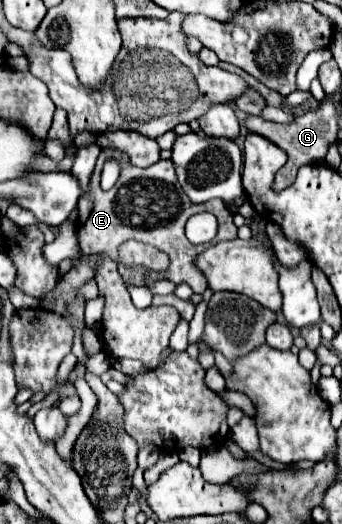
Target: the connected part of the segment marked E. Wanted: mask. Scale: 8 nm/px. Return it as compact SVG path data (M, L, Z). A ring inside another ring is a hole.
M112 147L102 149L98 161L96 161L96 169L92 173L90 179L90 187L88 193L82 195L82 199L78 201L78 209L80 209L80 217L78 217L78 241L80 241L80 249L84 253L100 253L106 251L108 255L114 255L116 249L128 241L128 239L136 239L148 245L154 245L156 249L168 253L170 257L170 267L166 273L156 274L140 274L139 272L130 272L130 268L122 263L118 264L118 271L123 278L125 285L136 283L137 287L142 287L147 282L154 282L159 278L167 279L180 285L180 283L188 283L194 293L204 293L206 291L206 279L202 279L202 273L194 267L194 257L204 251L208 247L206 245L192 245L186 235L184 235L184 225L188 221L188 217L202 213L202 211L210 211L212 215L216 215L218 219L218 235L216 239L212 239L212 243L218 241L226 241L226 239L236 239L236 225L232 223L232 213L228 213L228 209L224 207L222 201L214 199L214 201L206 201L206 203L192 203L184 193L182 187L176 179L174 173L174 163L170 159L162 159L154 165L150 165L148 169L130 165L130 159L126 153L114 153ZM108 157L118 157L122 163L122 175L118 179L118 183L110 189L110 191L102 191L100 189L100 171L102 165Z

